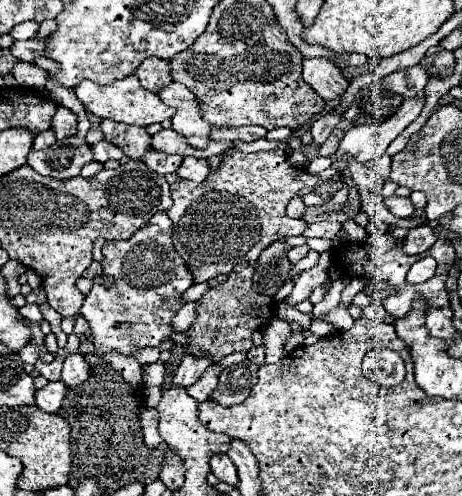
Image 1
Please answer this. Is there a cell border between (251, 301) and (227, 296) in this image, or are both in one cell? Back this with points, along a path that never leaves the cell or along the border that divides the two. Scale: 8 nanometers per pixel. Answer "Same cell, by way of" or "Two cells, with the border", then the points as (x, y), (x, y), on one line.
Same cell, by way of (248, 294)

